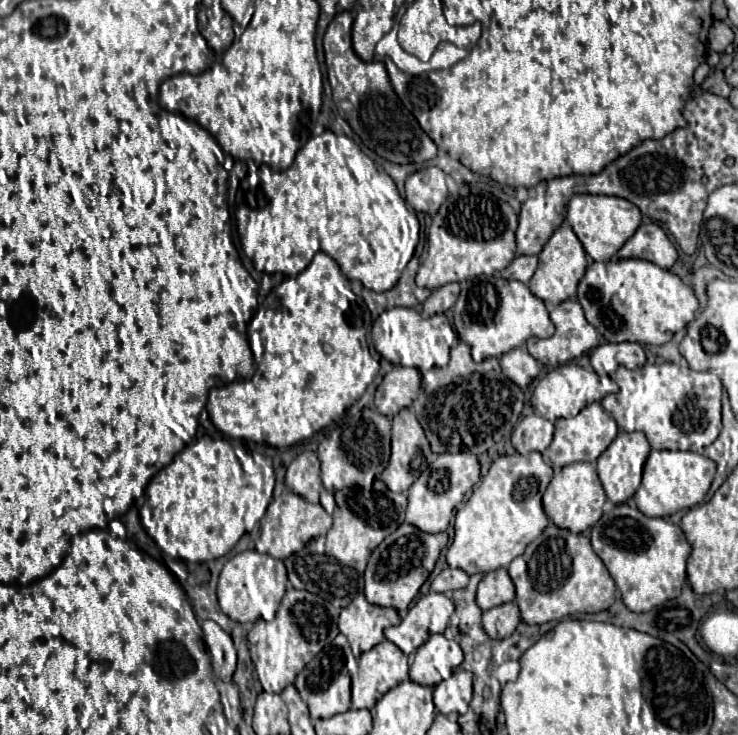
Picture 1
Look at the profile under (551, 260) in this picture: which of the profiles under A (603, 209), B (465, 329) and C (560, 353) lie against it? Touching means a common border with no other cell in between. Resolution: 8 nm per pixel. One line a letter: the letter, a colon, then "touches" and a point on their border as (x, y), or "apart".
A: touches (578, 238)
B: touches (535, 295)
C: touches (564, 300)

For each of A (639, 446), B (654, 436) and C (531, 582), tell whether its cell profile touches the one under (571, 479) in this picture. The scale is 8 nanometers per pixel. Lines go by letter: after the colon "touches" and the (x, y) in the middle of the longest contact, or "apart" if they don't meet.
A: touches (601, 483)
B: apart
C: touches (566, 528)

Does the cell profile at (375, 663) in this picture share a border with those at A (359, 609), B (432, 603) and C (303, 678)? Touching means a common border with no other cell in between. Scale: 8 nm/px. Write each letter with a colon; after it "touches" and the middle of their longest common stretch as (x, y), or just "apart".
A: touches (370, 648)
B: touches (398, 647)
C: touches (350, 692)

